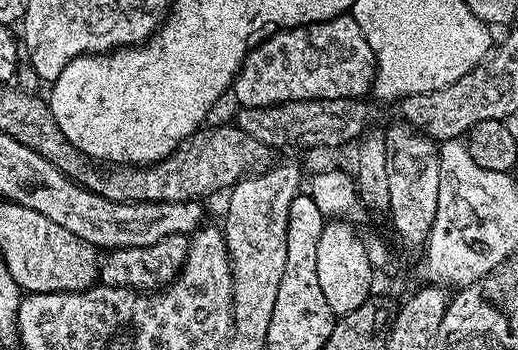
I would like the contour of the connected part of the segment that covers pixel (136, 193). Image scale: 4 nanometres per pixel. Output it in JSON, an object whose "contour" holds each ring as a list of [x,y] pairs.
{"contour":[[[55,115],[52,117],[21,117],[21,139],[26,139],[26,145],[31,151],[37,152],[43,159],[49,160],[55,168],[65,177],[78,183],[81,188],[89,189],[95,195],[106,197],[108,201],[127,201],[136,203],[138,201],[197,201],[205,197],[208,193],[217,193],[220,189],[228,190],[237,184],[246,175],[264,173],[270,168],[269,149],[262,138],[254,135],[249,129],[236,129],[233,125],[221,125],[218,129],[213,129],[202,141],[194,140],[184,147],[178,148],[176,153],[169,154],[164,160],[156,162],[146,167],[113,167],[110,173],[105,174],[104,168],[98,167],[84,153],[79,152],[73,144],[63,135],[59,129],[59,123],[55,123]]]}

